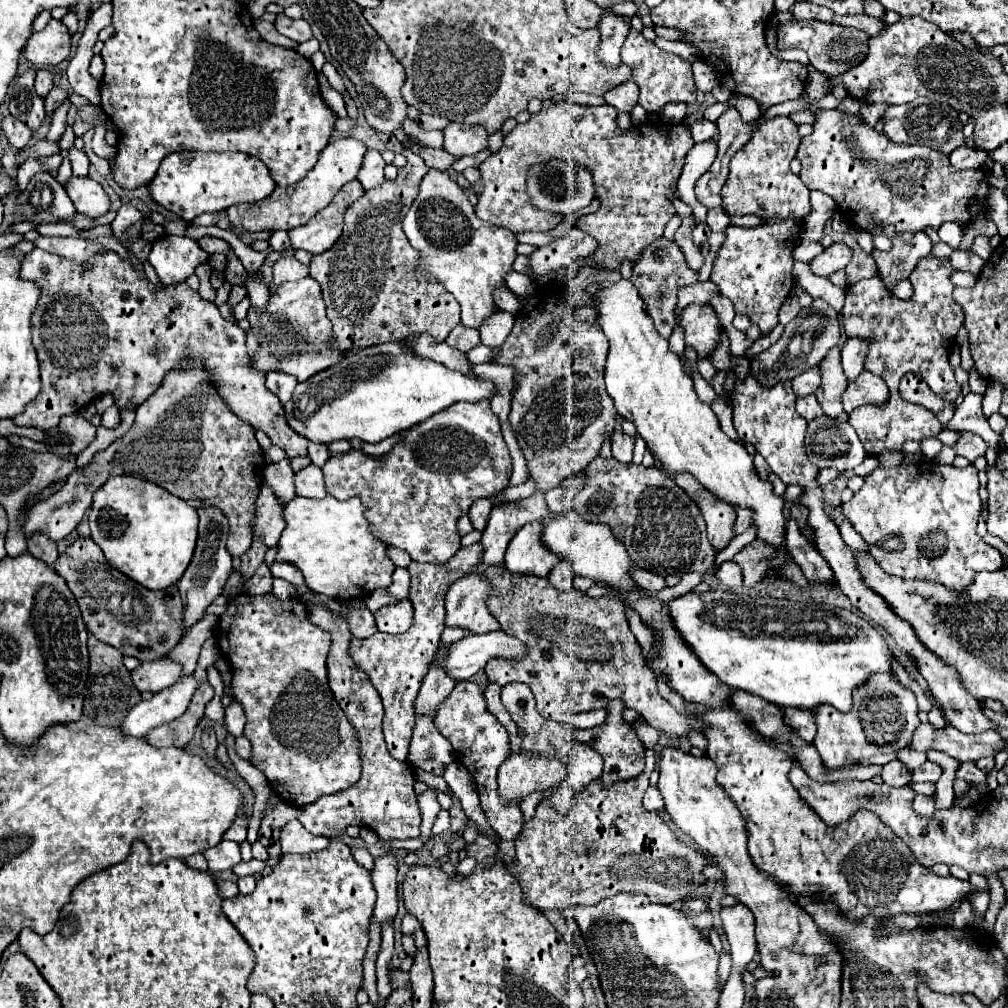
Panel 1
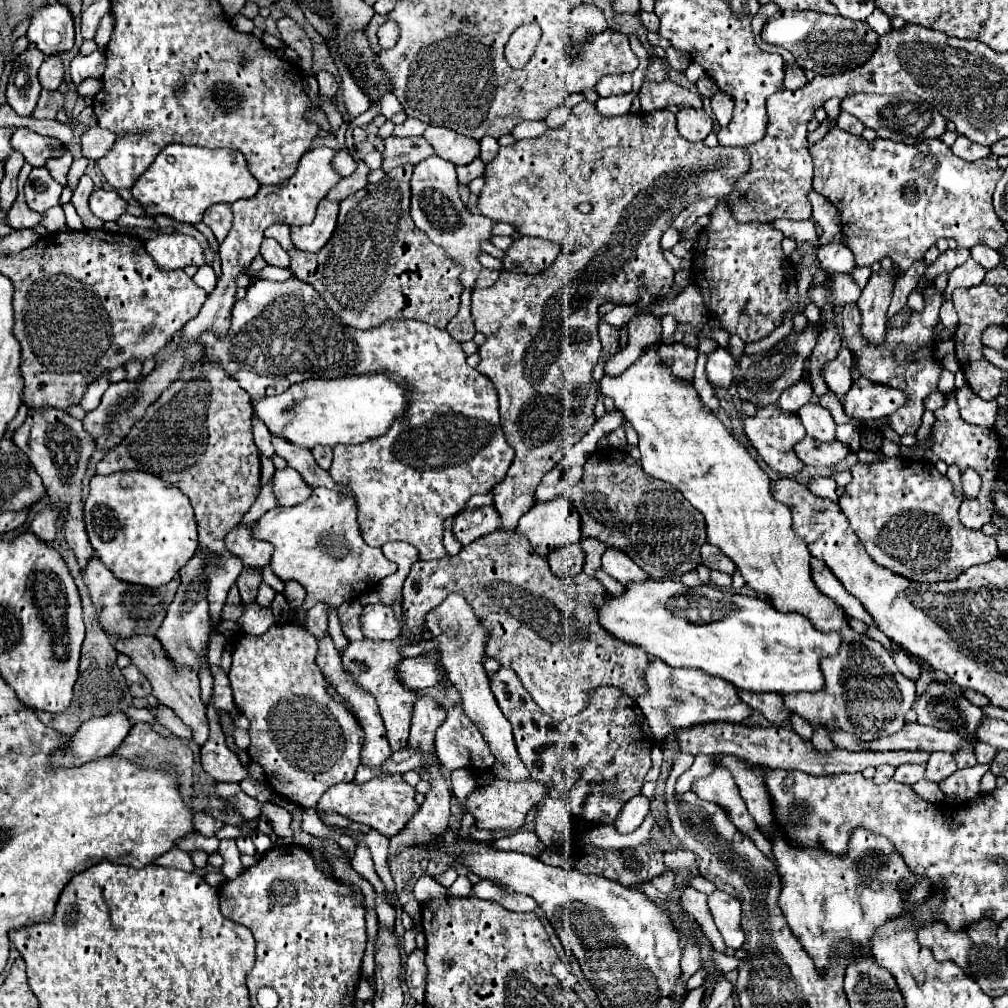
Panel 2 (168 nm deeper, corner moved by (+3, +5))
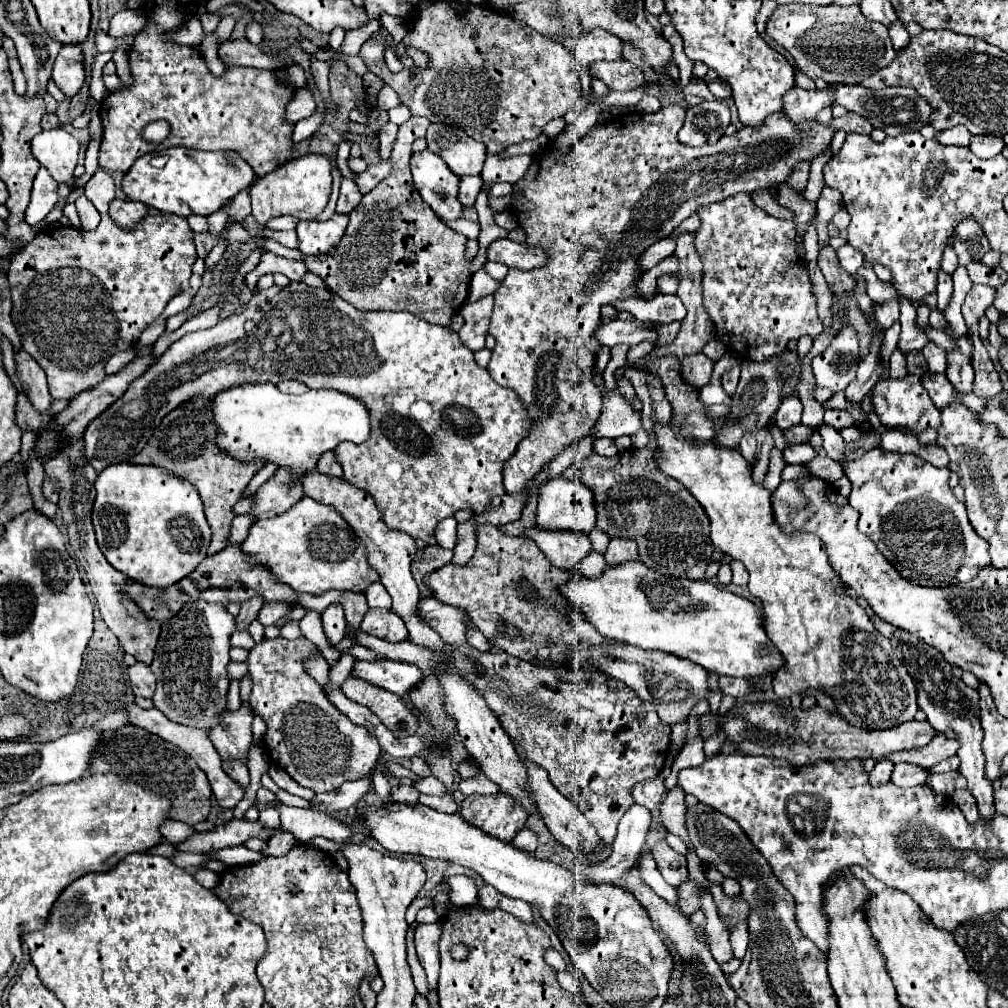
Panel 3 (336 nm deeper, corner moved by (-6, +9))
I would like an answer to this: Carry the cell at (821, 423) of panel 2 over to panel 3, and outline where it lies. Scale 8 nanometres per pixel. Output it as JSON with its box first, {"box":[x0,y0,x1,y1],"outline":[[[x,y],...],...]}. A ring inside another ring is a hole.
{"box":[817,423,989,587],"outline":[[[821,423],[817,427],[823,449],[828,457],[841,463],[845,467],[845,475],[849,477],[853,489],[849,495],[849,505],[861,513],[859,517],[859,531],[871,537],[871,541],[877,545],[877,549],[889,559],[889,563],[901,573],[903,579],[913,581],[917,585],[925,587],[947,587],[955,583],[963,583],[973,579],[981,567],[989,565],[989,543],[977,531],[973,531],[965,505],[957,501],[953,495],[953,489],[949,487],[949,469],[933,467],[929,461],[917,457],[917,455],[901,455],[901,453],[889,453],[881,447],[875,447],[873,451],[867,451],[855,461],[844,459],[845,442],[835,427],[829,427],[827,423]]]}

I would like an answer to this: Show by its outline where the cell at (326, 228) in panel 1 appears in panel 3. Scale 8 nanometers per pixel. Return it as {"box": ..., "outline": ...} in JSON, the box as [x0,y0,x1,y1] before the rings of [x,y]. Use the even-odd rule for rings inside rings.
{"box":[299,213,347,255],"outline":[[[333,213],[327,221],[299,221],[299,251],[303,255],[323,255],[335,249],[347,227],[347,215]]]}

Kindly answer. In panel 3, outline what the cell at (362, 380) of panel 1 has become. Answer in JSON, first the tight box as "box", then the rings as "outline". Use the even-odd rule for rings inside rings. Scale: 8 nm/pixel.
{"box":[213,383,369,475],"outline":[[[249,383],[231,387],[213,397],[213,413],[217,419],[217,445],[239,461],[263,459],[265,463],[277,463],[279,467],[291,467],[295,475],[303,475],[317,465],[321,453],[335,449],[341,441],[363,443],[369,439],[369,409],[361,399],[353,399],[333,389],[309,389],[303,395],[285,395],[273,383]]]}

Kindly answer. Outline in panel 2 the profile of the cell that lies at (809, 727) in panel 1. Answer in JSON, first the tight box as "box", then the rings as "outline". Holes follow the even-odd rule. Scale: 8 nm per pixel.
{"box":[738,691,790,723],"outline":[[[738,691],[740,701],[750,705],[754,711],[760,711],[772,723],[786,723],[790,711],[784,707],[782,697],[776,693],[752,693],[752,691]]]}

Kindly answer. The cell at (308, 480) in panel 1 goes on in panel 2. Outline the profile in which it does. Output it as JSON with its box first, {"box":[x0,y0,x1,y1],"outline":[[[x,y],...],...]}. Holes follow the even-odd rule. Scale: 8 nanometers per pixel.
{"box":[272,467,312,507],"outline":[[[286,467],[286,469],[274,473],[272,491],[276,495],[278,507],[294,507],[308,499],[312,487],[308,487],[304,483],[304,479],[300,479],[300,475],[296,475],[296,471],[292,471],[292,467]]]}

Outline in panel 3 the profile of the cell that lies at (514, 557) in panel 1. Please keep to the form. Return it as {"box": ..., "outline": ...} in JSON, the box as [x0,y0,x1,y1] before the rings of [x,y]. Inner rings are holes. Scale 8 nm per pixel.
{"box":[537,477,595,533],"outline":[[[557,477],[547,481],[541,487],[539,505],[537,505],[537,527],[545,531],[583,531],[589,533],[595,527],[595,507],[593,493],[583,483],[567,481],[565,477]]]}

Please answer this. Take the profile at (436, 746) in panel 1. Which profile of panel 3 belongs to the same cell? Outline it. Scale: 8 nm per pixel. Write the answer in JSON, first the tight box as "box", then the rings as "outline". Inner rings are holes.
{"box":[313,775,371,811],"outline":[[[367,775],[365,779],[357,779],[357,781],[345,781],[337,791],[329,791],[329,793],[321,793],[317,795],[313,803],[313,809],[317,811],[337,811],[337,809],[349,809],[353,805],[357,805],[367,791],[371,789],[371,777]]]}

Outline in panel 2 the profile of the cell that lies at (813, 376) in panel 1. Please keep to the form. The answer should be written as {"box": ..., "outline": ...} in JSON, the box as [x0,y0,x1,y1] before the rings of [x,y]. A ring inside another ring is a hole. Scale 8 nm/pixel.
{"box":[778,379,812,413],"outline":[[[800,379],[800,383],[796,383],[794,387],[788,387],[788,391],[784,391],[780,395],[778,409],[788,411],[788,413],[798,413],[798,409],[808,403],[810,395],[812,395],[812,385],[804,379]]]}

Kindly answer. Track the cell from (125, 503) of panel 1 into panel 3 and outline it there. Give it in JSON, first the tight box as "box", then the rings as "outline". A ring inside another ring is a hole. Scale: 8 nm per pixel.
{"box":[93,463,211,587],"outline":[[[115,463],[99,473],[95,489],[97,497],[93,505],[93,527],[97,533],[97,543],[105,559],[131,581],[149,587],[169,587],[187,577],[207,557],[211,529],[205,521],[201,497],[191,483],[173,477],[161,467]]]}

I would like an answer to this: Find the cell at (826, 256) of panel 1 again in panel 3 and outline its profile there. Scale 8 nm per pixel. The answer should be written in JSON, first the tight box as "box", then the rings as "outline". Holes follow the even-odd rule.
{"box":[837,243,863,275],"outline":[[[845,243],[843,247],[837,249],[837,257],[839,257],[841,267],[843,267],[849,275],[857,273],[857,269],[863,265],[863,255],[861,255],[861,251],[853,249],[849,243]]]}

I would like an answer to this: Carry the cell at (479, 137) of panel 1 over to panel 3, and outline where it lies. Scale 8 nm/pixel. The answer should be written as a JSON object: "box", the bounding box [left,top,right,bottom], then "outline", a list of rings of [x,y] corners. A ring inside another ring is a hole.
{"box":[427,125,485,175],"outline":[[[431,125],[427,129],[429,149],[441,149],[439,155],[457,175],[479,175],[485,163],[485,145],[471,139],[457,127]]]}

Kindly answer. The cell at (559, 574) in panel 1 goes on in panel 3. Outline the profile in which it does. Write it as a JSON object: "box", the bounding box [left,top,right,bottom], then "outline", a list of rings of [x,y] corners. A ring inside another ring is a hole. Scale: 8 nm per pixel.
{"box":[525,527,591,571],"outline":[[[531,527],[525,531],[539,549],[547,555],[551,565],[559,569],[575,571],[579,563],[591,553],[591,541],[587,533],[579,531],[543,531],[539,527]]]}

